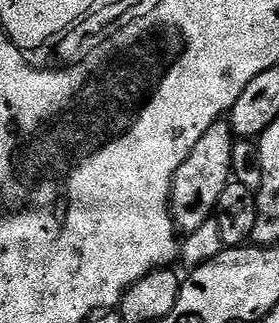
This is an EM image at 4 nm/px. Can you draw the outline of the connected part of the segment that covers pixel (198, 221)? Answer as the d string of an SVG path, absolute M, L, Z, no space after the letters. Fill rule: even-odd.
M220 119L197 139L197 147L189 151L185 163L175 172L171 184L171 217L175 220L175 228L180 234L188 235L197 231L207 220L213 217L217 207L217 199L221 199L221 191L230 183L231 156L233 155L235 141L231 126L226 120Z

